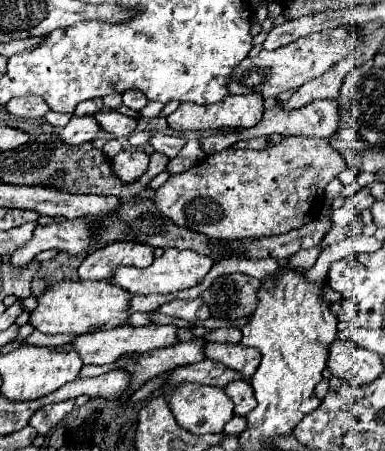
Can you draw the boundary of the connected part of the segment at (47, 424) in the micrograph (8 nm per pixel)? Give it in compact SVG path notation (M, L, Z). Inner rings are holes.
M62 401L54 405L46 405L40 411L36 411L30 419L30 427L34 427L40 435L48 435L62 419L74 409L74 401Z

